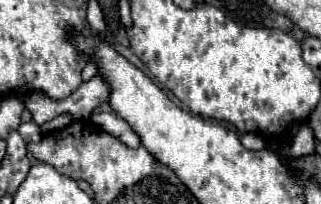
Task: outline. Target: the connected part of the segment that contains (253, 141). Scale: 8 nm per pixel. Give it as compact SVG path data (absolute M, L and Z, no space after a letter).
M245 133L241 135L241 143L251 149L251 151L257 151L257 149L263 149L265 147L265 139L259 137L259 135L253 135L253 133Z

